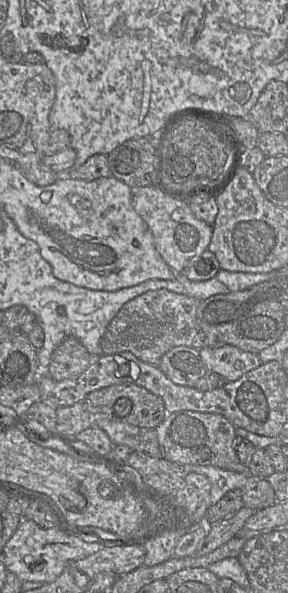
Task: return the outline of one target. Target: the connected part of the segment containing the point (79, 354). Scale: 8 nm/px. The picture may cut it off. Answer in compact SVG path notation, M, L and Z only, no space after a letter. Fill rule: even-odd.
M69 336L53 352L47 374L57 381L77 377L94 361L86 347L73 336Z

